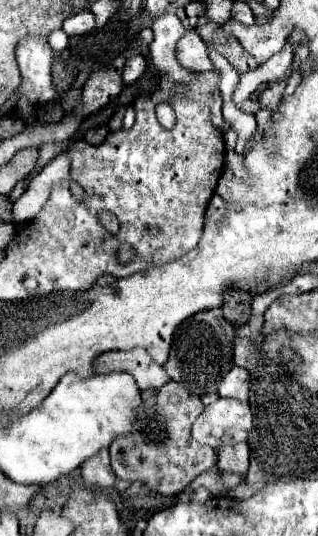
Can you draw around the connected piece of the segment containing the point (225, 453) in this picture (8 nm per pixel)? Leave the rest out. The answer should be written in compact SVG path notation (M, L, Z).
M240 442L236 446L222 446L218 452L218 470L246 474L248 472L248 458L250 458L248 442Z

